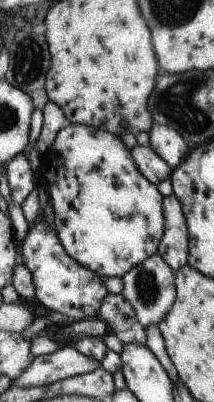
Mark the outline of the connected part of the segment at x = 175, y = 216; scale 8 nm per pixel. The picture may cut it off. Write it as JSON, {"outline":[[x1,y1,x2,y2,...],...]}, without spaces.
{"outline":[[163,196,163,233,155,252,175,272,187,264,188,233,179,200]]}

